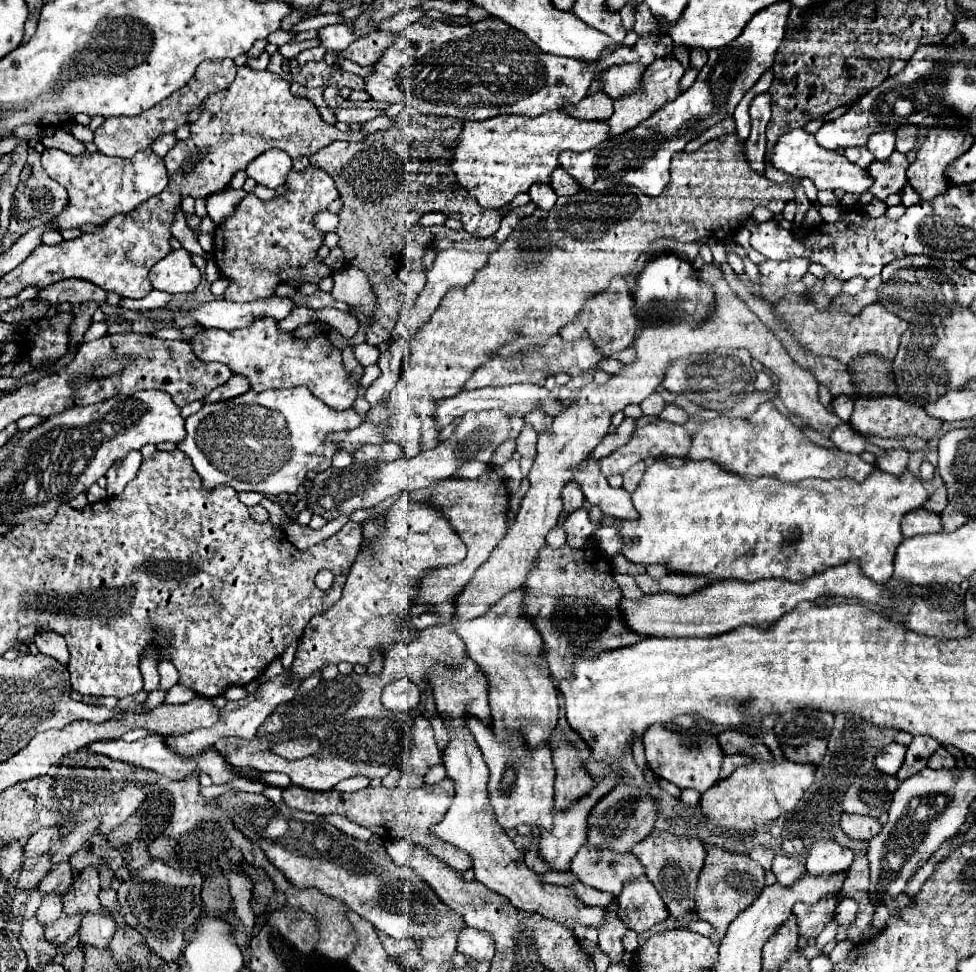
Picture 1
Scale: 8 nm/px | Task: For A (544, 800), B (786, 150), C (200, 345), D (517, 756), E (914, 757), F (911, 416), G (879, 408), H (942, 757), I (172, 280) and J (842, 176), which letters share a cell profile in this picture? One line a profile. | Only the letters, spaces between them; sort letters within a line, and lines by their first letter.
A D
B J
C
E
F G
H
I

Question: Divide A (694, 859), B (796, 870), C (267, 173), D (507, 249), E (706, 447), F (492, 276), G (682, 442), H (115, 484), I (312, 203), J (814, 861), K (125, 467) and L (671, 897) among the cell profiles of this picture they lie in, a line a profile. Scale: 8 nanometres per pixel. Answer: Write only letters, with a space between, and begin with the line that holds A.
A L
B
C
D F
E
G
H K
I
J

